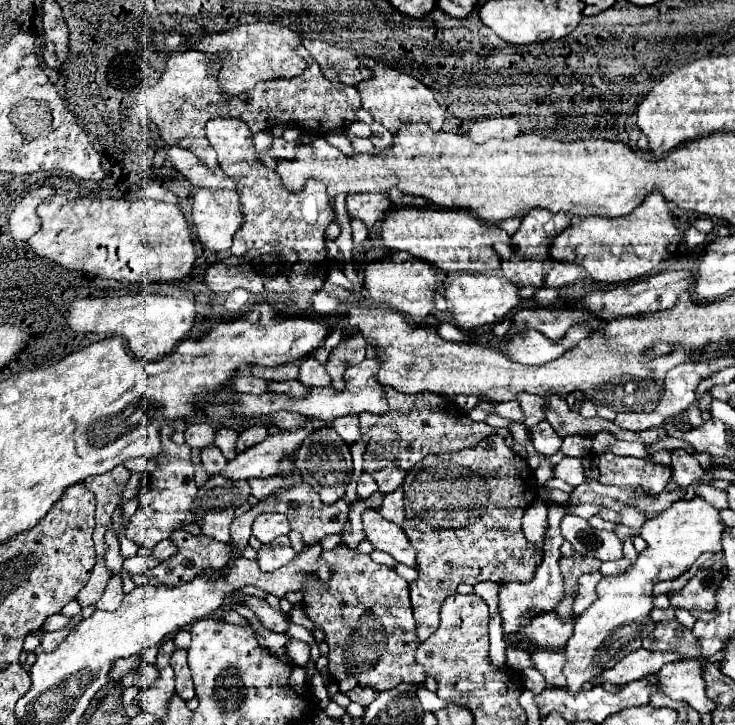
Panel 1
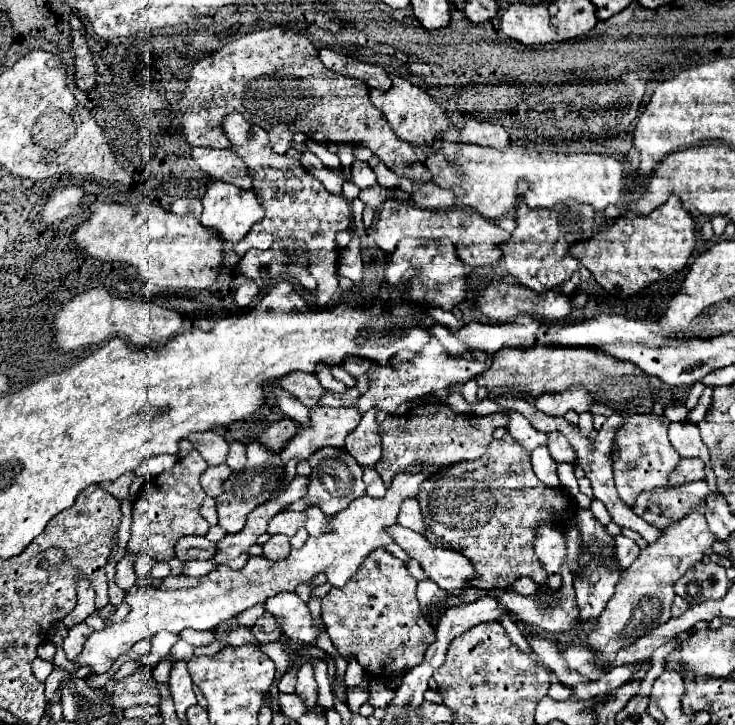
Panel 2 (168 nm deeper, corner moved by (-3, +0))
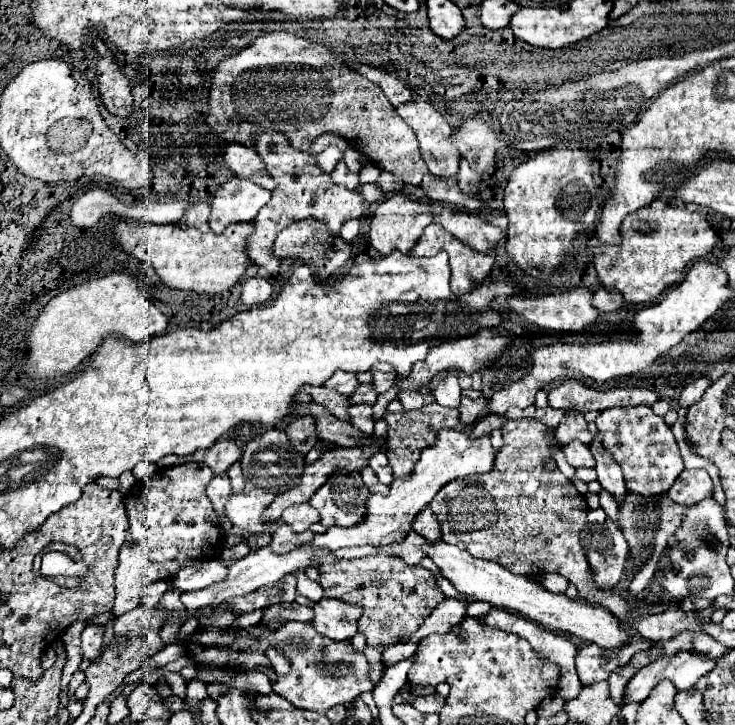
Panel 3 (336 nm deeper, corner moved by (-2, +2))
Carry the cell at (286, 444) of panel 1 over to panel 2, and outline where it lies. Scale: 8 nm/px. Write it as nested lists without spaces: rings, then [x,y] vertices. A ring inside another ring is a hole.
[[[314,408],[310,410],[310,428],[300,428],[298,436],[290,440],[286,450],[282,450],[280,458],[282,462],[288,462],[290,458],[306,460],[320,448],[332,446],[342,448],[346,436],[358,426],[362,418],[362,412],[358,408]]]

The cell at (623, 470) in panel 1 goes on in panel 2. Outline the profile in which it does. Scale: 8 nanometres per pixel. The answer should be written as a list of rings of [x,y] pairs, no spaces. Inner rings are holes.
[[[628,414],[620,430],[616,430],[614,436],[616,452],[612,458],[612,466],[614,466],[616,490],[618,490],[618,496],[624,500],[624,504],[634,506],[636,496],[644,490],[668,488],[668,476],[680,462],[678,452],[672,448],[668,440],[668,424],[670,422],[666,416]]]

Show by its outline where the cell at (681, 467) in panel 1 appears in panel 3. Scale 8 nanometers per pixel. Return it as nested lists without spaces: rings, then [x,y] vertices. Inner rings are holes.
[[[703,468],[683,470],[677,476],[677,482],[667,492],[667,496],[677,504],[697,504],[711,494],[713,494],[711,478]]]

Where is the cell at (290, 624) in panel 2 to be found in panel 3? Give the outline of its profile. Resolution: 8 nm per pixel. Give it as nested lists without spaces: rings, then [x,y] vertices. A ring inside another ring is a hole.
[[[321,598],[319,602],[313,602],[313,620],[311,626],[331,638],[331,640],[349,640],[357,632],[357,618],[361,616],[359,606],[347,606],[341,600]]]

